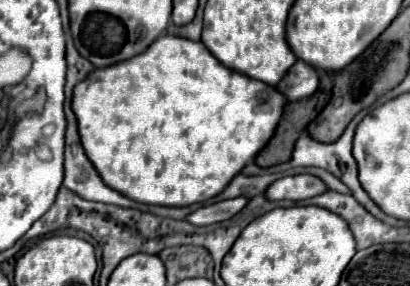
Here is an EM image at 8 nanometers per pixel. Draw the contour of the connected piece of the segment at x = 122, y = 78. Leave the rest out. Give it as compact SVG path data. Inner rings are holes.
M161 35L153 43L153 47L149 47L149 51L137 55L137 59L129 59L125 63L117 63L117 65L105 67L105 69L95 69L93 75L89 75L89 79L85 79L85 83L81 83L81 87L77 87L77 91L73 93L73 111L77 111L81 143L85 143L85 153L89 153L91 163L99 169L99 175L105 179L105 183L109 183L109 187L113 187L115 191L119 191L121 195L125 195L137 203L169 205L169 207L187 207L193 203L209 201L215 195L219 195L229 185L229 181L241 173L241 169L247 165L247 161L251 161L269 143L271 135L275 133L275 129L283 117L285 105L287 105L287 97L283 93L279 93L275 87L223 67L201 41L189 41L189 39L181 39L181 37L173 37L173 35Z

